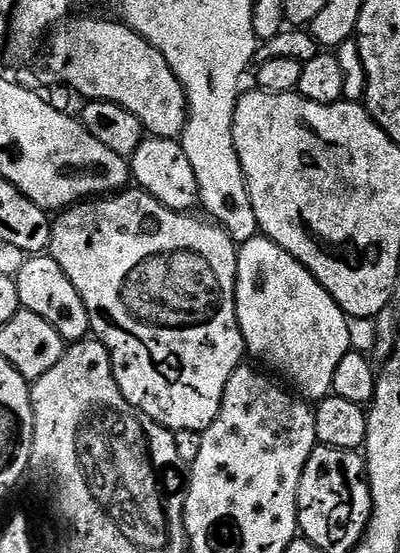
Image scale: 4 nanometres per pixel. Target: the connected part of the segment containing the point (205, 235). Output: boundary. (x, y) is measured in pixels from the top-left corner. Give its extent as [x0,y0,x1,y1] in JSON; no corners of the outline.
[48,188,246,432]

